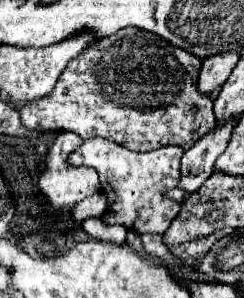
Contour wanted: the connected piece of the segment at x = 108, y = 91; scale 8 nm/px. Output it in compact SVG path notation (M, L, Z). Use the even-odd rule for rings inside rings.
M136 27L120 29L106 39L98 39L90 49L74 57L46 97L20 109L20 119L30 131L72 131L82 139L104 137L130 151L152 151L166 145L176 145L186 151L216 125L210 97L196 89L200 65L202 61L198 57L170 45L154 33Z

